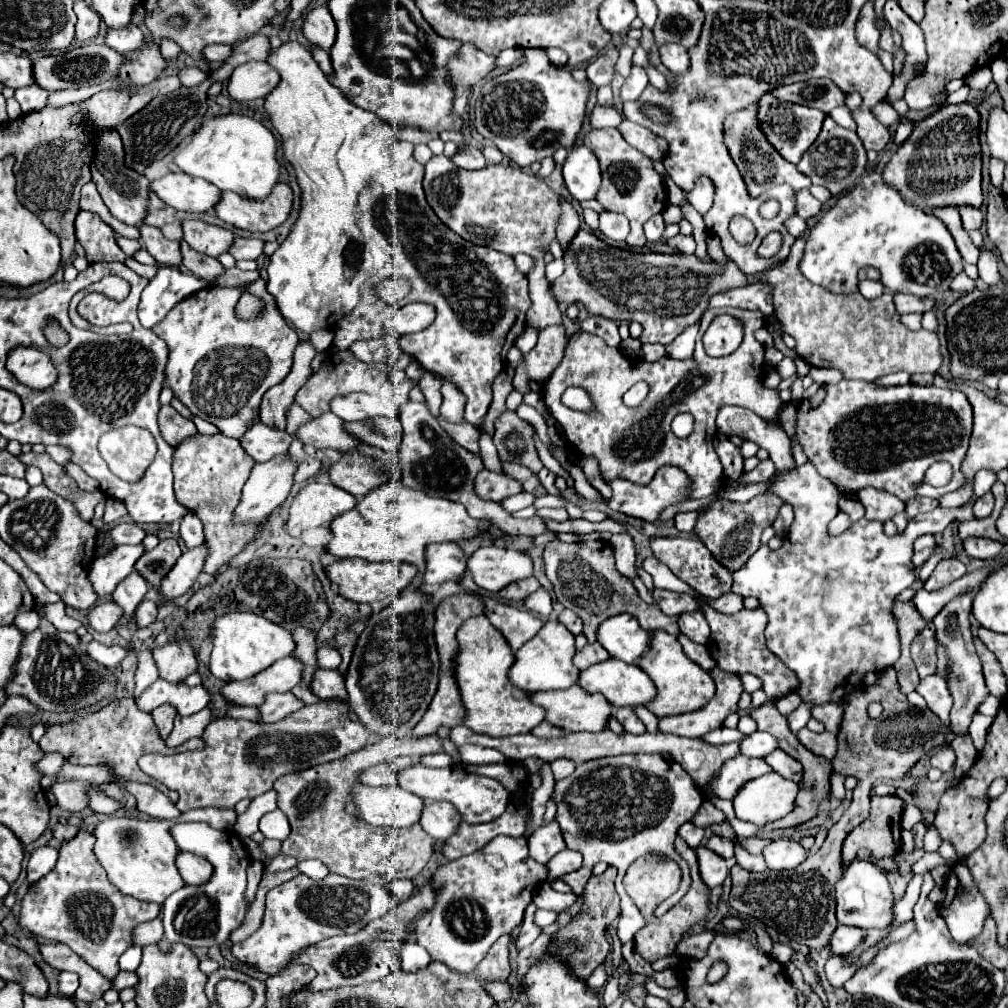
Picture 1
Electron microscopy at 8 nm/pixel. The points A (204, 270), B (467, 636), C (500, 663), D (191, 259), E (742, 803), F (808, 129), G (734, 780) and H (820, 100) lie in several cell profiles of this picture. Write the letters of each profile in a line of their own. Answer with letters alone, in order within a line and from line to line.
A D
B C
E
F
G
H

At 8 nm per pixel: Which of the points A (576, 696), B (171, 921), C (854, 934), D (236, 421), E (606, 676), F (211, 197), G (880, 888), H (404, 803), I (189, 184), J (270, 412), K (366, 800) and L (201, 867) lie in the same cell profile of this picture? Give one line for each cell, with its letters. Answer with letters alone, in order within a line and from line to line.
A
B
C
D
E
F I
G
H K
J
L

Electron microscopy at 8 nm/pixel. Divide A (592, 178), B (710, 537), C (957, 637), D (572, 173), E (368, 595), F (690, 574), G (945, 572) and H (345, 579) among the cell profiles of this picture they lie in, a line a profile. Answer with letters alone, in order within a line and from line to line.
A D
B
C
E H
F
G

